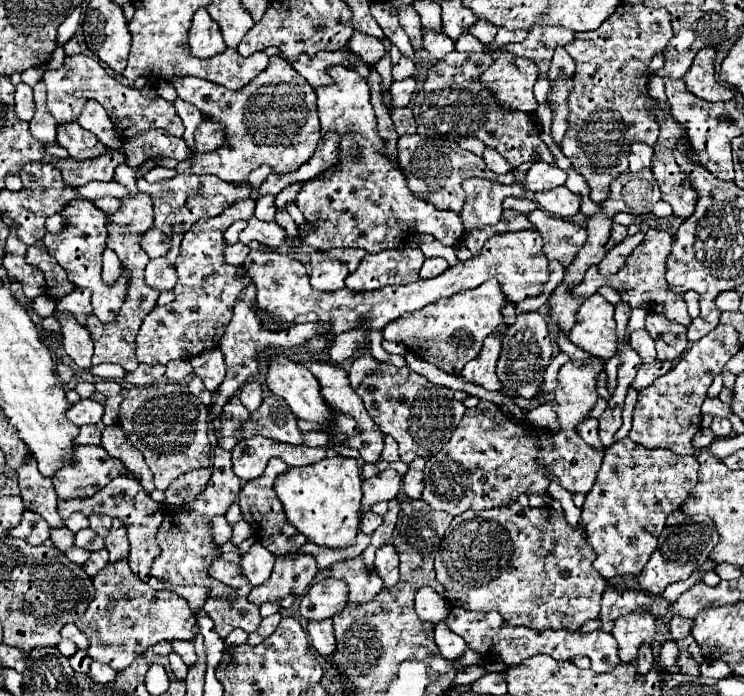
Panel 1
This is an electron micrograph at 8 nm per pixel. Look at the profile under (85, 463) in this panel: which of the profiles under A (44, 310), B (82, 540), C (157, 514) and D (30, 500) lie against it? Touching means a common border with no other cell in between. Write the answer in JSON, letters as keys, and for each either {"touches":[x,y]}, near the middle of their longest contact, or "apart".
{"A":"apart","B":"apart","C":{"touches":[93,494]},"D":{"touches":[54,488]}}

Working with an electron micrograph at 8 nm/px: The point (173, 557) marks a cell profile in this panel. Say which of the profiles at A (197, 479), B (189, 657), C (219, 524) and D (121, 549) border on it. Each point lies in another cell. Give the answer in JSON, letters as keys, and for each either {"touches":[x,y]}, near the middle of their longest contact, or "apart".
{"A":{"touches":[198,495]},"B":"apart","C":{"touches":[210,529]},"D":"apart"}

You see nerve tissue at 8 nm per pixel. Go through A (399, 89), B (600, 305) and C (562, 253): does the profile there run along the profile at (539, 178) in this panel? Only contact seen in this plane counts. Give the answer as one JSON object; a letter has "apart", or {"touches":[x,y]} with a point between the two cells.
{"A":"apart","B":"apart","C":"apart"}

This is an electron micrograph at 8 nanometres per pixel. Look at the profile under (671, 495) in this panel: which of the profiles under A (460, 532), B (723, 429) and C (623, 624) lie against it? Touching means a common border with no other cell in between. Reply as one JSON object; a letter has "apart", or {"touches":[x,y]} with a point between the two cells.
{"A":{"touches":[595,555]},"B":"apart","C":"apart"}

